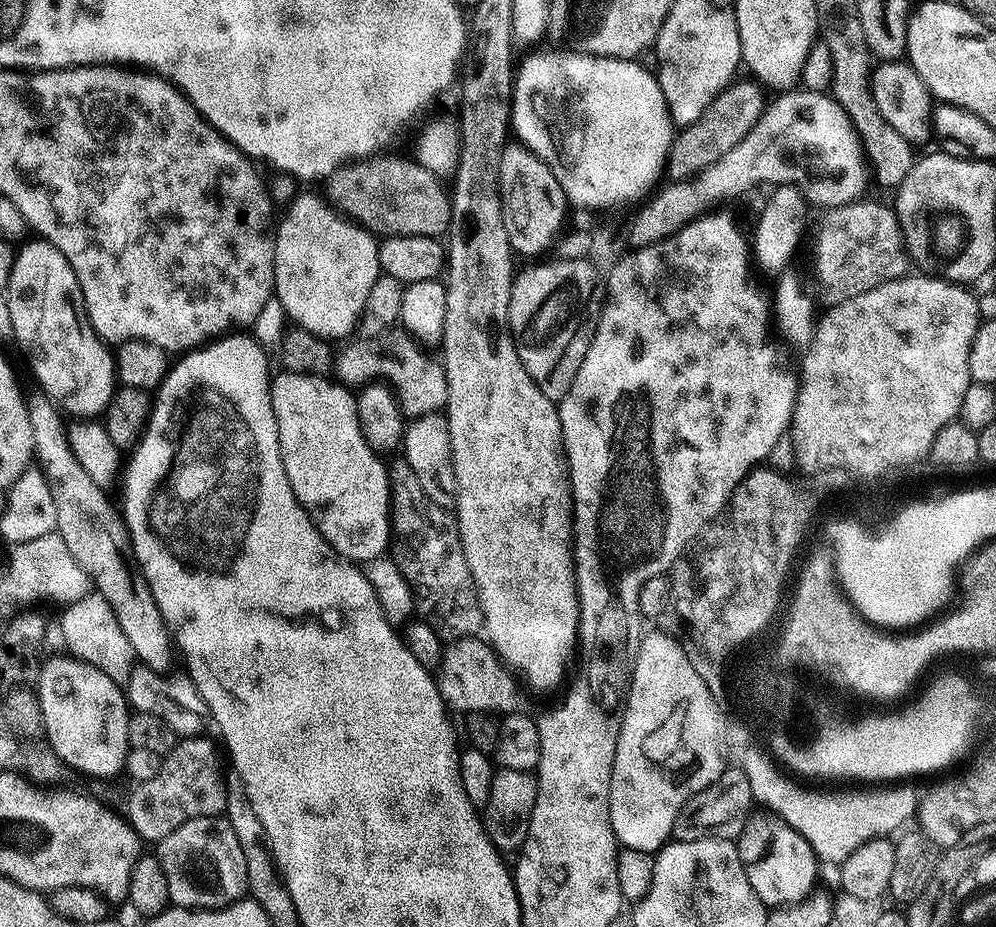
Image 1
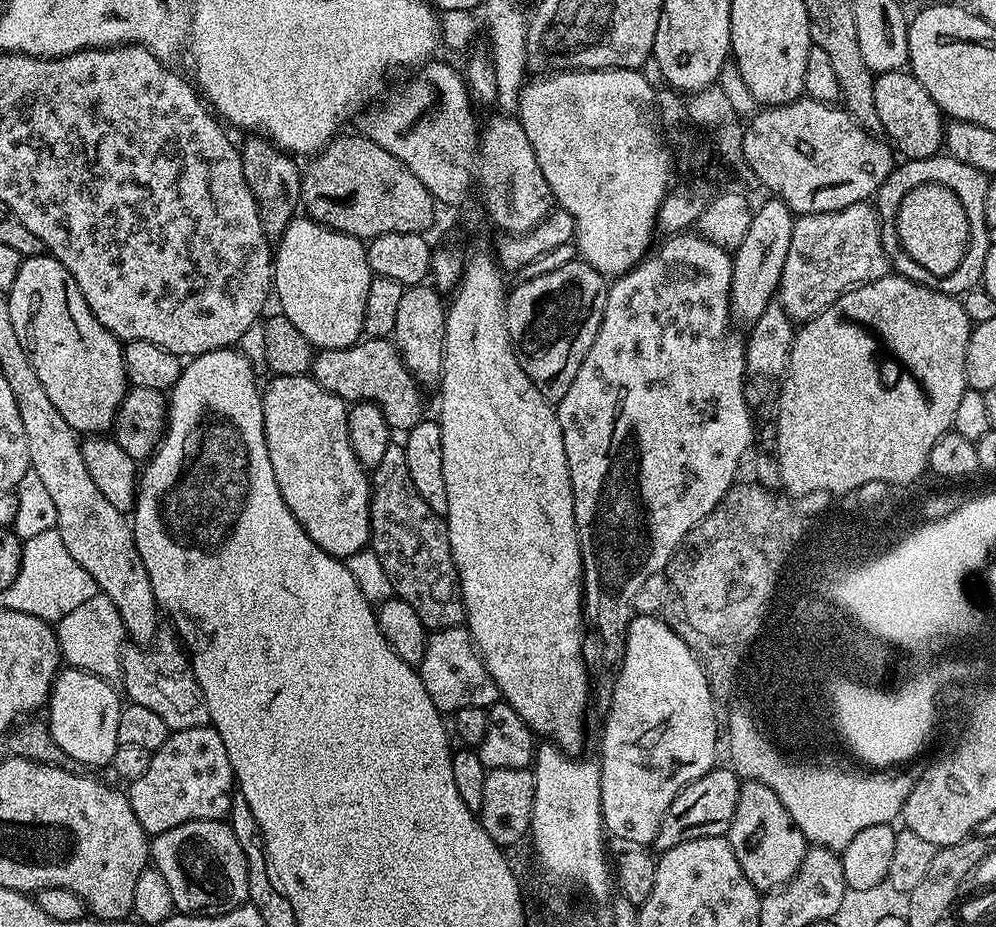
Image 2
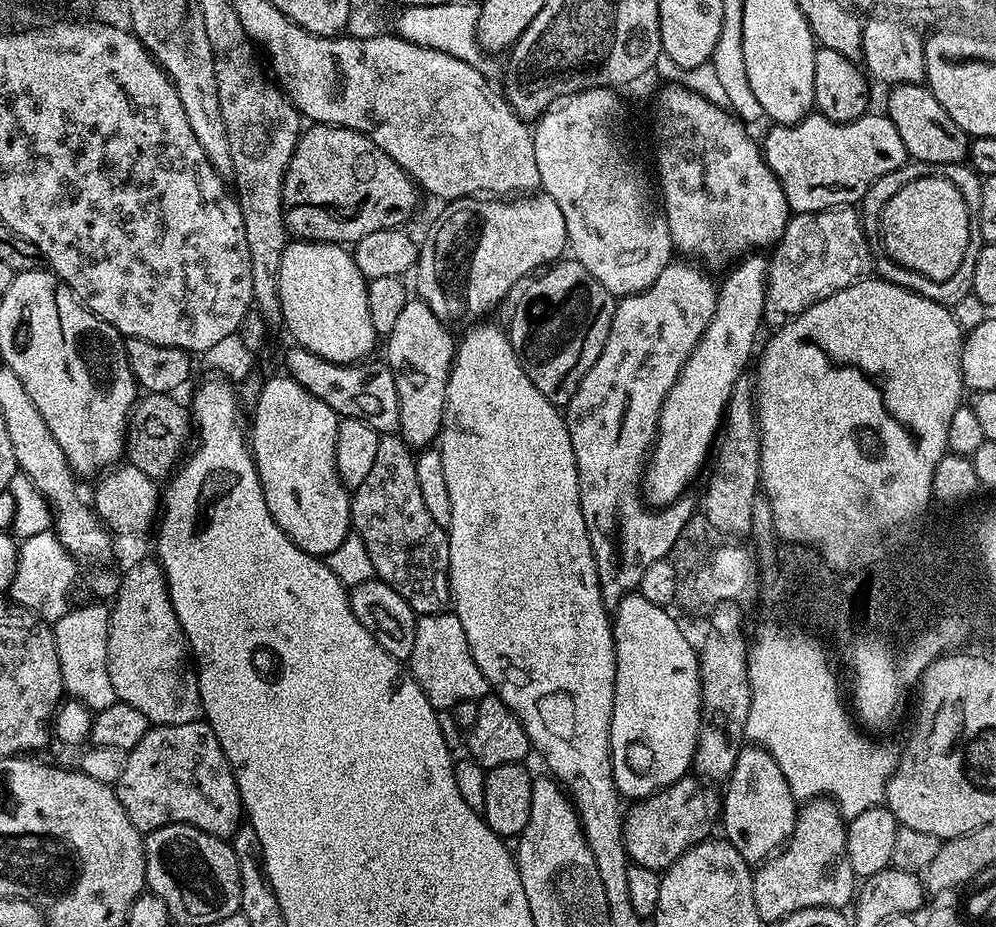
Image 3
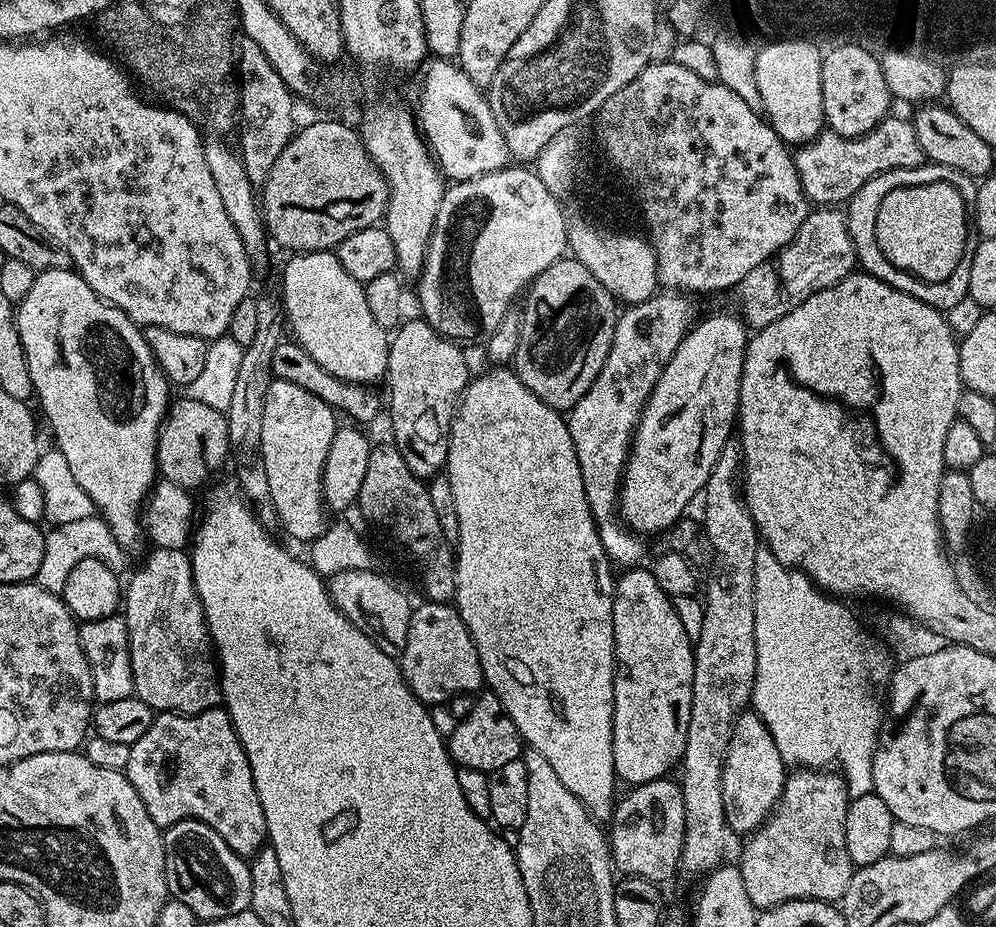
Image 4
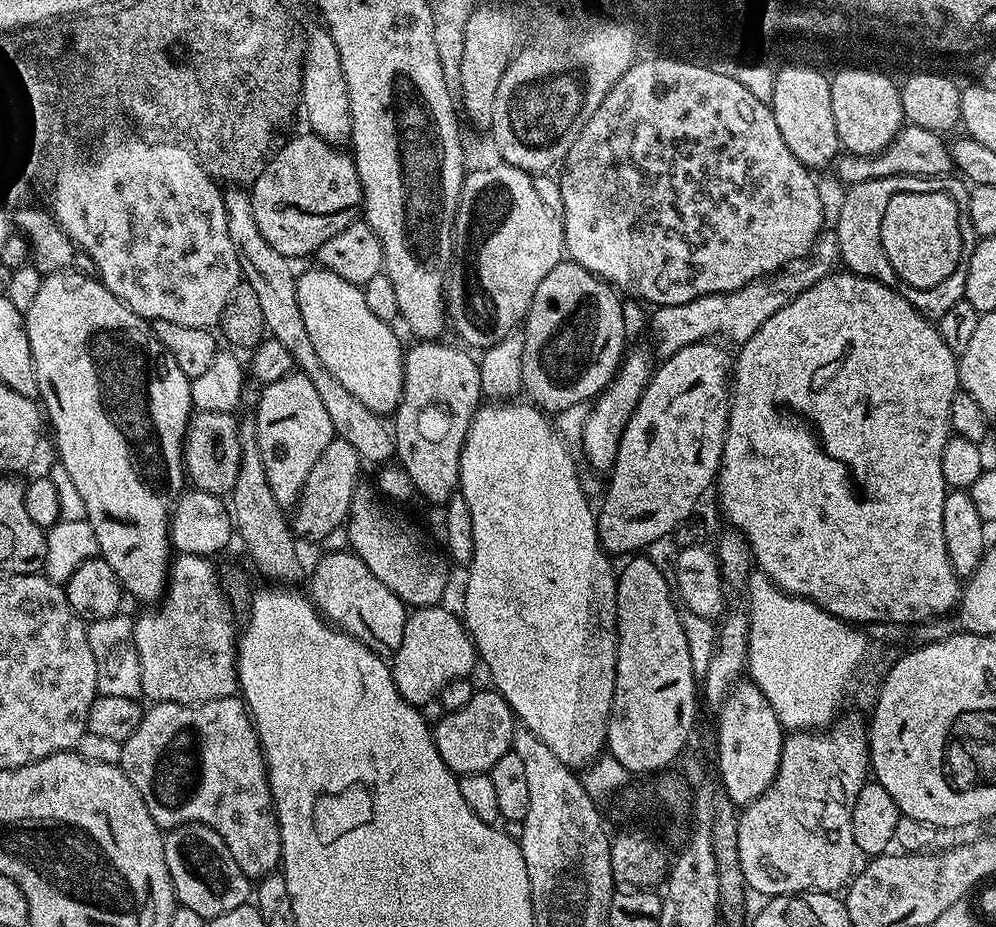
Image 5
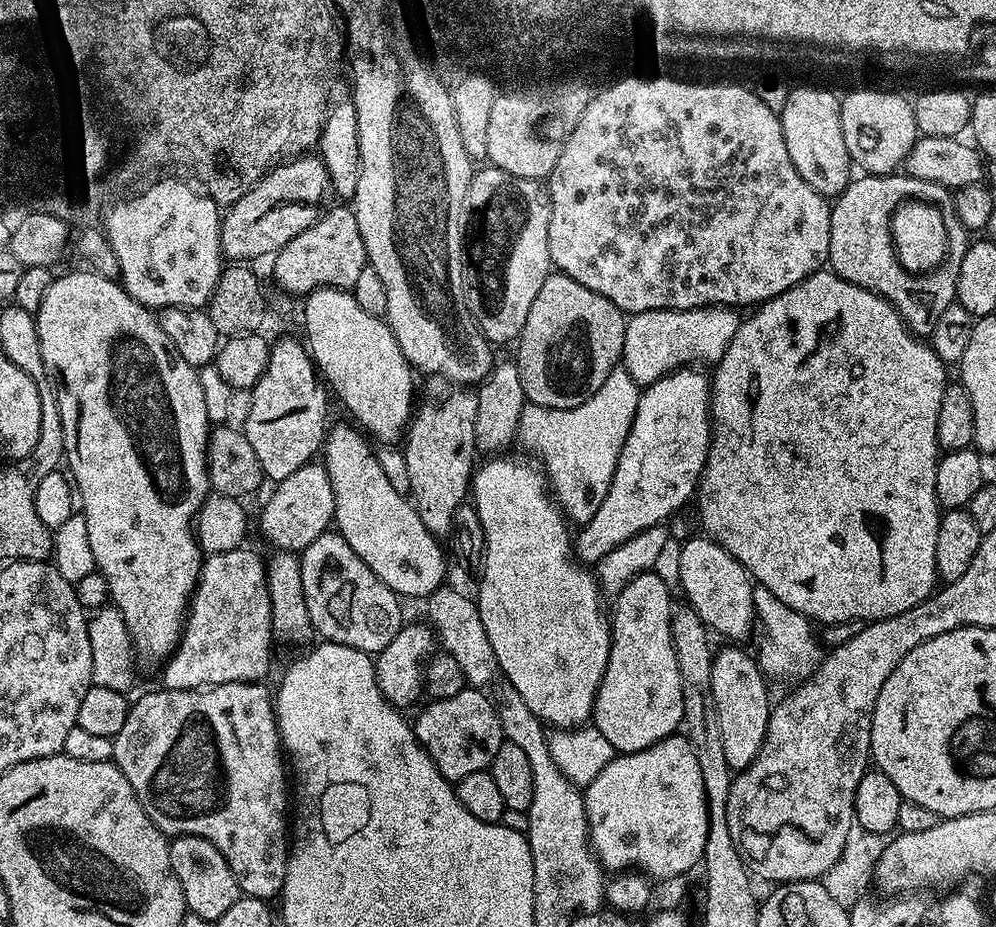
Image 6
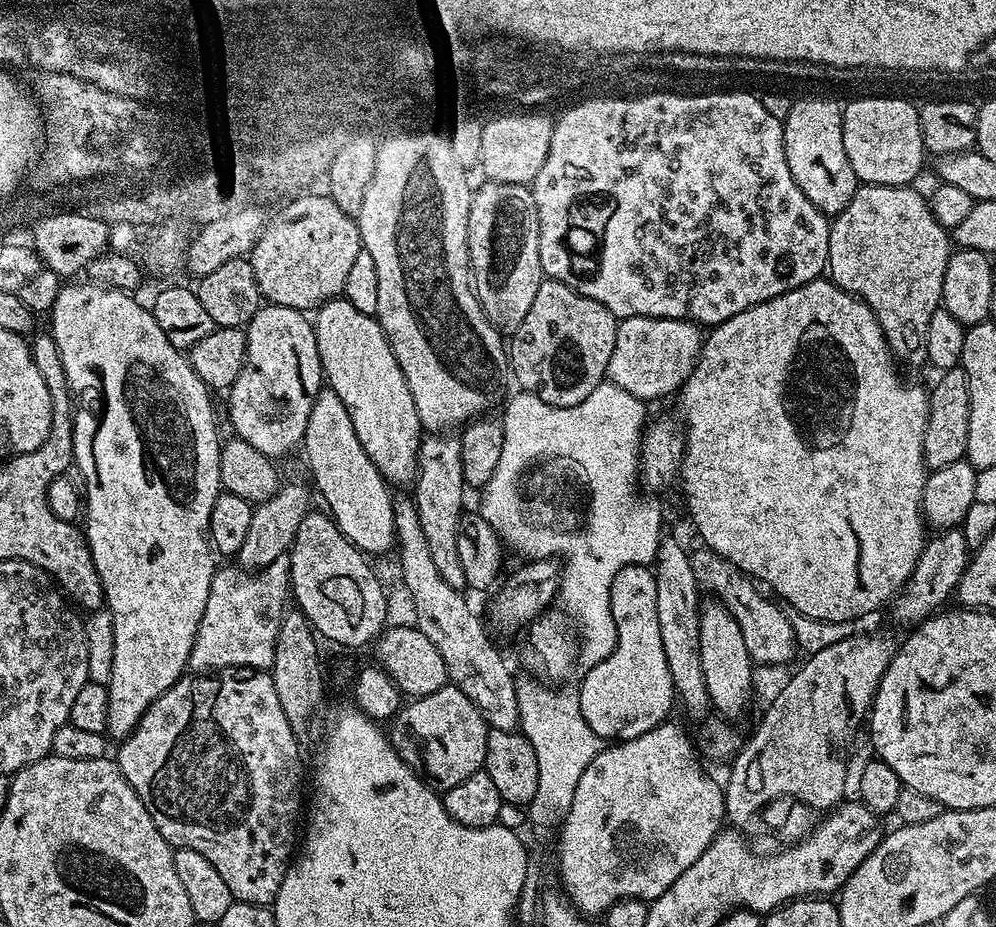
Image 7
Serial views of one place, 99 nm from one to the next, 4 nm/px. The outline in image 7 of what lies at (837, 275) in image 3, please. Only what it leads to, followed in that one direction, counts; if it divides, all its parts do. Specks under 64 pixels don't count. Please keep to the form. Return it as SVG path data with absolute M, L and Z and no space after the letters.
M645 316L620 320L616 326L614 354L610 354L607 383L620 386L626 390L626 394L634 394L634 398L645 402L656 400L659 396L668 396L672 391L673 395L694 370L704 341L701 325L691 320Z

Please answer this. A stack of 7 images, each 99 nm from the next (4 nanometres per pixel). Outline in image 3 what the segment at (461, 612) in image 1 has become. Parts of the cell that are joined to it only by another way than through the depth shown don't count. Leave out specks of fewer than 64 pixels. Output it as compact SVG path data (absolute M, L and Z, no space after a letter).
M399 434L381 435L374 466L362 486L351 493L352 526L366 544L375 575L389 584L415 610L417 617L449 611L452 587L448 581L450 546L448 533L426 510L418 486L416 456Z

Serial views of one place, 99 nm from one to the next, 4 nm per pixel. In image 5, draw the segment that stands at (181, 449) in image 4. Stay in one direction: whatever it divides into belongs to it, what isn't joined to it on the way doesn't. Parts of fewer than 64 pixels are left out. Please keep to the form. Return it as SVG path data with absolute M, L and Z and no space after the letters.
M196 412L184 435L184 471L197 492L224 498L238 482L240 465L240 420L231 412Z

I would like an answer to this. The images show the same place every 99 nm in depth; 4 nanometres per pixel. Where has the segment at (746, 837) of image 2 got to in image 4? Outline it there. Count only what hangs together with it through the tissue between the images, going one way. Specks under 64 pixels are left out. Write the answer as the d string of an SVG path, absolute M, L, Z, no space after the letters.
M745 710L737 716L732 727L730 746L724 763L722 774L722 802L726 810L726 822L733 833L751 834L772 815L773 808L780 801L786 779L786 765L782 754L778 754L778 746L774 746L774 738L762 718L755 710Z

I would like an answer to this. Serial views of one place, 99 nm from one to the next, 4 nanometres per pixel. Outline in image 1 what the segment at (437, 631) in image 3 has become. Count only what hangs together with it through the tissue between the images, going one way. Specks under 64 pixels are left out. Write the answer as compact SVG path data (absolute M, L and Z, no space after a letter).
M461 638L451 641L443 649L435 682L445 705L453 713L488 712L491 714L507 714L517 711L517 681L504 661L496 655L491 644L483 639Z

